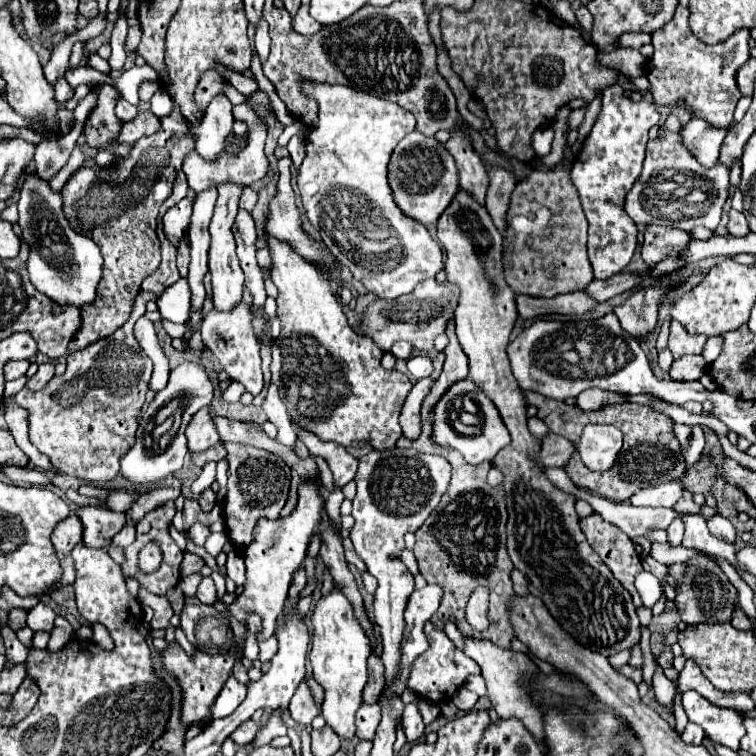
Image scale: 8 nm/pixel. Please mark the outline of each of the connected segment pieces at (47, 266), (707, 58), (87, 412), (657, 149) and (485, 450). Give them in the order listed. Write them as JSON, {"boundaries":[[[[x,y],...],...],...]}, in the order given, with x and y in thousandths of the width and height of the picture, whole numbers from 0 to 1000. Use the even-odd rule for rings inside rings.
{"boundaries":[[[[40,231],[26,247],[24,279],[24,298],[29,300],[29,313],[40,324],[37,361],[42,377],[77,401],[93,398],[103,406],[122,401],[127,377],[135,364],[135,337],[124,319],[95,306],[93,295],[82,282],[79,255],[71,255],[61,239],[53,239],[48,231]]],[[[897,7],[892,28],[861,45],[865,73],[857,81],[854,102],[860,107],[865,136],[897,142],[897,134],[905,134],[905,144],[910,144],[915,155],[931,157],[950,171],[966,168],[971,163],[974,136],[981,128],[974,112],[974,97],[992,78],[989,54],[992,38],[974,38],[950,60],[934,60],[923,54],[910,36],[910,12]]],[[[187,385],[179,396],[177,409],[172,425],[153,435],[146,446],[132,448],[122,456],[116,456],[108,464],[98,464],[90,470],[90,483],[82,496],[69,499],[69,504],[53,515],[40,517],[32,512],[19,530],[37,544],[37,560],[40,560],[40,586],[53,594],[58,602],[63,602],[66,612],[87,626],[98,628],[122,639],[143,639],[151,634],[159,623],[159,604],[177,589],[180,583],[180,567],[183,567],[183,546],[190,536],[190,525],[196,517],[196,504],[201,496],[201,475],[188,464],[177,446],[177,430],[192,415],[193,401],[205,398],[208,393],[197,386]]],[[[892,152],[873,168],[870,181],[857,187],[849,229],[833,255],[828,258],[828,282],[841,295],[852,298],[886,298],[902,306],[913,306],[921,298],[947,303],[952,295],[955,271],[963,263],[963,224],[947,218],[944,224],[929,224],[918,208],[899,189],[899,163]]],[[[608,504],[577,536],[574,583],[579,589],[606,594],[622,615],[632,615],[638,610],[651,610],[653,602],[675,586],[675,573],[672,573],[672,567],[669,567],[653,533],[638,517],[627,515],[624,504]],[[614,525],[622,525],[630,533],[630,538],[632,538],[630,549],[611,544],[611,528]]]]}

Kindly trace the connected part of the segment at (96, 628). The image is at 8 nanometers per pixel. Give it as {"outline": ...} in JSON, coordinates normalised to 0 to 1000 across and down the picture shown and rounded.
{"outline":[[[124,824],[122,827],[122,845],[124,845],[124,851],[130,853],[130,856],[135,856],[135,858],[148,858],[148,845],[146,845],[146,840],[143,840],[143,835],[140,835],[140,829],[138,827],[132,827],[132,824]]]}

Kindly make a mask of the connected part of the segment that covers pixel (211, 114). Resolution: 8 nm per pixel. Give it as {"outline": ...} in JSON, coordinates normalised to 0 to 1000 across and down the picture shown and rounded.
{"outline":[[[283,128],[283,134],[275,139],[272,155],[267,157],[267,165],[259,165],[254,173],[262,179],[259,200],[280,210],[296,197],[299,179],[307,173],[307,136],[299,128]]]}

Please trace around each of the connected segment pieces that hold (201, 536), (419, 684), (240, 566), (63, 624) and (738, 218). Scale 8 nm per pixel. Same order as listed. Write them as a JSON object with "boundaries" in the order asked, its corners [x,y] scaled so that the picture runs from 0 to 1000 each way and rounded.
{"boundaries":[[[[259,692],[257,697],[251,697],[251,708],[254,708],[254,713],[257,713],[257,718],[262,724],[270,724],[270,718],[272,718],[272,713],[278,708],[278,697],[267,694],[267,692]]],[[[569,821],[563,824],[561,837],[569,848],[569,858],[548,874],[545,890],[542,890],[542,898],[540,898],[540,909],[545,914],[550,914],[553,922],[558,922],[563,927],[574,927],[574,930],[595,927],[603,919],[603,914],[614,906],[619,893],[635,893],[635,882],[632,882],[630,874],[616,869],[611,861],[606,861],[587,835],[574,832],[574,827],[569,827]]],[[[310,724],[302,729],[302,742],[299,742],[299,755],[302,755],[302,763],[315,774],[320,776],[323,774],[323,737],[320,731]]],[[[74,813],[74,819],[71,819],[71,832],[69,832],[69,843],[66,843],[66,851],[63,851],[63,858],[66,858],[66,861],[79,861],[79,858],[93,848],[95,840],[98,840],[95,827],[93,827],[82,813]]],[[[966,276],[963,284],[966,284],[963,298],[960,298],[963,308],[966,311],[974,311],[974,313],[984,313],[989,308],[989,295],[987,295],[984,284],[979,279],[974,279],[974,276]]]]}

